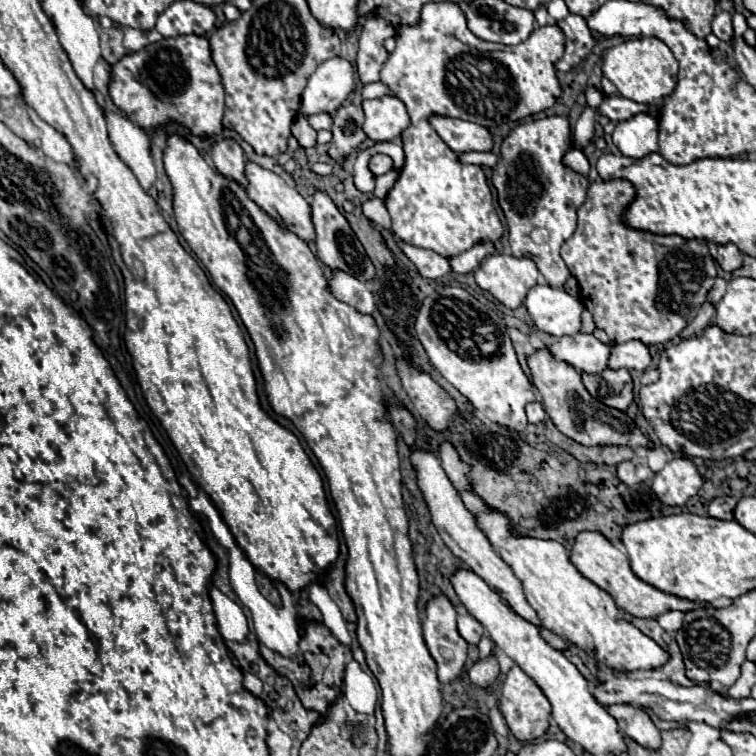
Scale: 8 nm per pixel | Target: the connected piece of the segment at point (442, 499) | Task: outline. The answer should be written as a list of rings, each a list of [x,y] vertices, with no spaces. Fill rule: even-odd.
[[[414,449],[412,451],[412,465],[418,473],[418,485],[424,493],[424,499],[426,499],[428,507],[430,507],[432,523],[436,525],[436,529],[438,529],[442,541],[446,543],[446,547],[456,557],[460,557],[478,577],[482,577],[494,591],[498,591],[520,617],[534,623],[538,627],[542,639],[548,645],[552,645],[558,651],[564,651],[566,647],[574,649],[574,645],[568,639],[562,639],[560,635],[554,635],[550,629],[546,629],[546,627],[542,627],[542,623],[538,623],[538,615],[534,615],[534,609],[530,607],[530,603],[526,603],[526,593],[522,591],[522,583],[518,583],[518,577],[500,559],[500,555],[490,547],[490,541],[486,539],[486,535],[482,535],[482,531],[478,531],[478,527],[474,527],[474,519],[470,519],[470,511],[466,511],[466,507],[462,507],[462,499],[458,499],[458,491],[454,491],[454,485],[450,483],[450,479],[446,479],[446,473],[442,471],[440,459],[432,453],[424,453],[424,451]]]

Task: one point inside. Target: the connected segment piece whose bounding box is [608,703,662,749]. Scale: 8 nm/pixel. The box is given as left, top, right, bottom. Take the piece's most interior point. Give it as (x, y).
(634, 721)

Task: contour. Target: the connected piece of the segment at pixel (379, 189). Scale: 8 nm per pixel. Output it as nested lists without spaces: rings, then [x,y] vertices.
[[[388,171],[386,175],[380,175],[380,177],[376,177],[376,189],[374,189],[374,195],[378,197],[378,199],[384,199],[386,197],[386,193],[392,189],[392,185],[394,185],[394,181],[396,181],[396,177],[398,177],[398,171]]]

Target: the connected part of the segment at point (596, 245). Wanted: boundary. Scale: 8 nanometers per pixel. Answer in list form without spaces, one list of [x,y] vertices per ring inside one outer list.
[[[594,181],[588,187],[588,197],[586,197],[584,205],[578,207],[578,227],[576,227],[574,235],[568,241],[564,241],[560,255],[562,255],[564,263],[568,265],[570,273],[578,279],[580,299],[582,299],[584,307],[592,313],[596,327],[602,329],[602,331],[606,331],[606,335],[610,337],[610,343],[626,343],[626,341],[636,339],[636,341],[642,341],[644,345],[650,347],[650,345],[666,343],[666,341],[678,337],[694,321],[694,317],[698,315],[698,309],[706,301],[708,289],[714,285],[714,279],[716,279],[716,263],[714,263],[714,259],[708,253],[706,241],[698,241],[698,239],[696,241],[686,241],[686,239],[682,239],[678,235],[654,235],[654,233],[648,233],[648,231],[636,231],[636,229],[626,227],[622,223],[622,209],[632,201],[632,197],[634,197],[634,189],[632,189],[632,185],[628,181]]]

